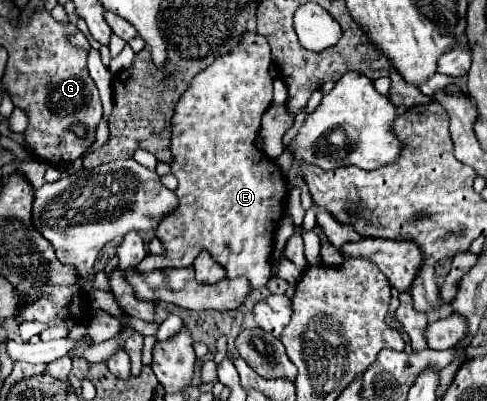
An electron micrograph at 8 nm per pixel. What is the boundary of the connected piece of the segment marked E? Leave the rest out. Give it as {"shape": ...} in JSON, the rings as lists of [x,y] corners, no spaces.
{"shape":[[[245,32],[245,40],[241,40],[235,52],[221,56],[191,80],[173,116],[171,152],[175,160],[171,164],[171,172],[179,180],[179,186],[175,190],[179,208],[173,216],[169,216],[169,220],[161,222],[155,232],[155,236],[161,238],[165,246],[165,254],[147,256],[135,268],[137,272],[147,274],[165,266],[191,266],[197,254],[201,250],[207,250],[215,258],[215,262],[219,262],[227,270],[227,278],[245,276],[249,278],[253,290],[267,286],[271,278],[269,240],[273,240],[273,232],[285,212],[287,202],[285,176],[275,166],[275,162],[255,146],[257,132],[261,130],[261,116],[269,108],[273,98],[273,78],[269,76],[269,66],[271,52],[267,40],[257,32]]]}

